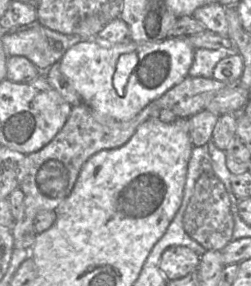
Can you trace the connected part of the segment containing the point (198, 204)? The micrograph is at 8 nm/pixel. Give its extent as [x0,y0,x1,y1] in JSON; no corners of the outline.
[183,172,234,251]

